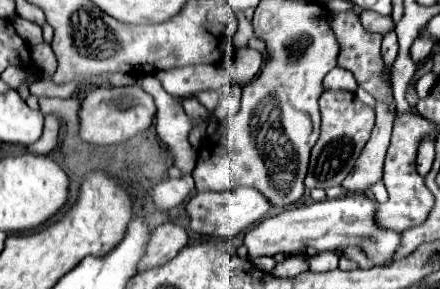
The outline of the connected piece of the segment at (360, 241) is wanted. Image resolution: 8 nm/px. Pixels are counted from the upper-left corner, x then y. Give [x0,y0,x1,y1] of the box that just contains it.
[245,194,399,266]

